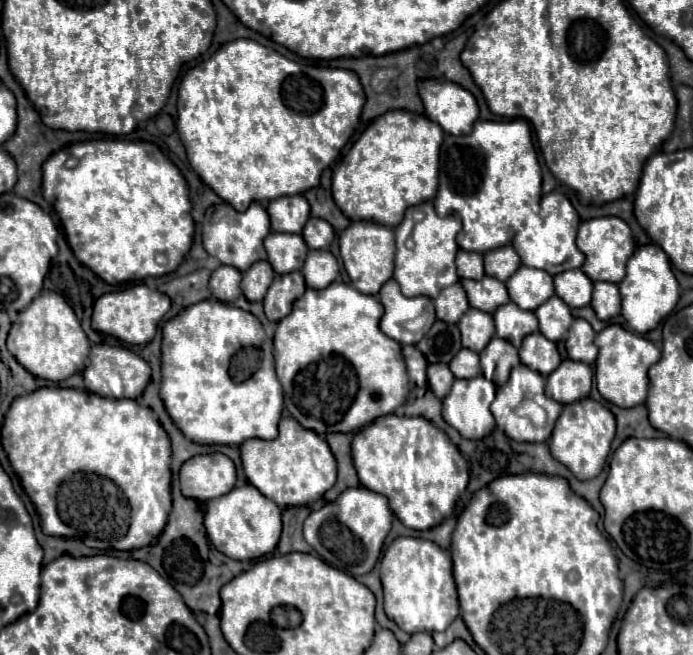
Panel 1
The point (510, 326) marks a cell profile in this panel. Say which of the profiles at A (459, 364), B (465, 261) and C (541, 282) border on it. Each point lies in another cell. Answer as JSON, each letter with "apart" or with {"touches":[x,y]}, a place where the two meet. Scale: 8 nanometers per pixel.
{"A":"apart","B":"apart","C":{"touches":[520,307]}}

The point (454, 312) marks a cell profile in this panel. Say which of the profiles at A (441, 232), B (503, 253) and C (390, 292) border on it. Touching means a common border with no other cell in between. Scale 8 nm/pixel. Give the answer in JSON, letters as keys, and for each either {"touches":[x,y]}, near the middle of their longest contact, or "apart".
{"A":{"touches":[444,288]},"B":"apart","C":{"touches":[434,308]}}

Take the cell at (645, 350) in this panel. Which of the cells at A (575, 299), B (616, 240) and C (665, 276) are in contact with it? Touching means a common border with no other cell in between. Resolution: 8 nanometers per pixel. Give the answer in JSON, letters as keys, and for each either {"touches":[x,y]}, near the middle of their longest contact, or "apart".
{"A":"apart","B":"apart","C":{"touches":[636,332]}}

